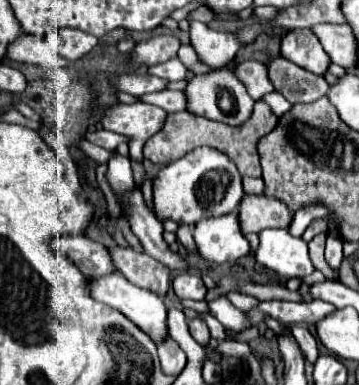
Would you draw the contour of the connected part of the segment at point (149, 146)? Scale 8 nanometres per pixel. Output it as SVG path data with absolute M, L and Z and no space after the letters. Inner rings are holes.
M257 102L253 116L241 124L241 126L229 126L229 124L221 124L191 112L177 112L177 114L169 114L165 126L151 136L145 142L145 158L155 162L155 164L171 164L175 160L179 160L181 156L185 156L189 150L197 148L197 146L213 146L213 148L221 148L225 154L233 156L237 168L241 168L243 176L251 176L251 178L261 178L261 160L259 160L259 152L257 152L257 144L263 136L267 136L279 122L279 116L275 116L271 112L271 108L265 102Z

